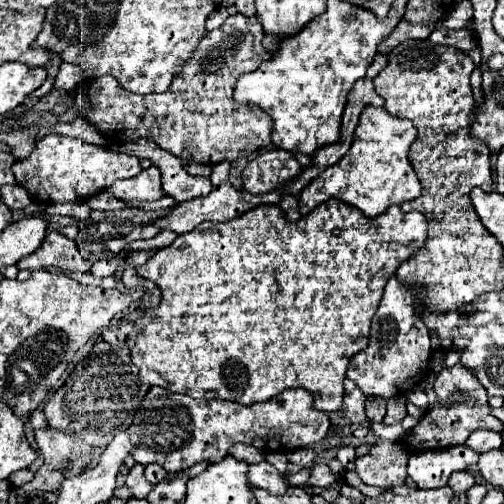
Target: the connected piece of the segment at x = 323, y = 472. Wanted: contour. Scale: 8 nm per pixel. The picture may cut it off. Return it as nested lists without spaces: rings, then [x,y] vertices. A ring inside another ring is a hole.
[[[314,464],[312,466],[312,478],[308,484],[328,488],[328,486],[334,486],[336,480],[338,480],[338,476],[328,468],[328,464]]]

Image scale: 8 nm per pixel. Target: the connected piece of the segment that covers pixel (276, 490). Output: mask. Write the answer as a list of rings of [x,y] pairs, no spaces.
[[[270,462],[252,464],[250,472],[248,472],[248,480],[256,488],[264,488],[274,496],[282,496],[290,488],[290,484],[284,480],[284,474],[280,474]]]

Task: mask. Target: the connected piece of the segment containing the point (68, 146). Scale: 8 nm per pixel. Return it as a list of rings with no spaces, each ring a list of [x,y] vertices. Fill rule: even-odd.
[[[48,134],[40,138],[28,158],[16,160],[12,166],[16,182],[32,196],[44,204],[74,204],[88,200],[110,188],[116,180],[132,178],[142,172],[140,160],[130,154],[112,152],[106,146],[92,146],[80,138]]]

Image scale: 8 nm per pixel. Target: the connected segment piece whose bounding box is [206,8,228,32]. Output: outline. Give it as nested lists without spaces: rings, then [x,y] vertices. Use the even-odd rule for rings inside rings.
[[[220,8],[218,12],[212,12],[210,16],[208,16],[208,20],[206,20],[206,30],[210,32],[210,30],[214,30],[214,28],[218,28],[224,20],[228,18],[228,12],[224,10],[224,8]]]

